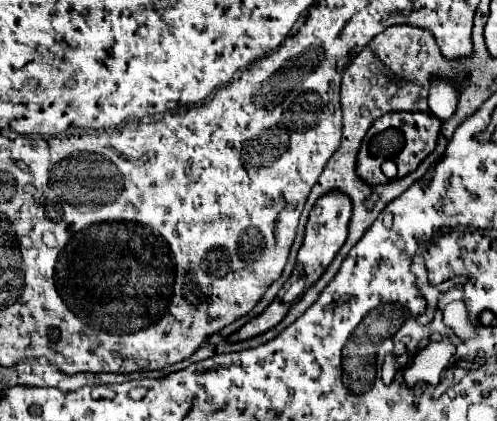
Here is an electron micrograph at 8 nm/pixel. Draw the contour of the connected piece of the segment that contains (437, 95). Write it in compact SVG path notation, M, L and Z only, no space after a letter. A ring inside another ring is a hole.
M442 79L432 81L430 95L428 95L428 105L430 105L430 111L436 117L448 119L456 111L456 101L458 101L458 93L452 85L448 85Z

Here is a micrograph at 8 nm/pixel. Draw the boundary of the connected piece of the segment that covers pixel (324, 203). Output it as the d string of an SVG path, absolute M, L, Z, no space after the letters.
M326 193L326 197L320 197L310 211L308 225L306 225L306 237L298 251L298 261L306 265L306 285L312 285L324 269L330 265L338 249L344 245L348 235L348 223L350 223L350 197L346 193Z

